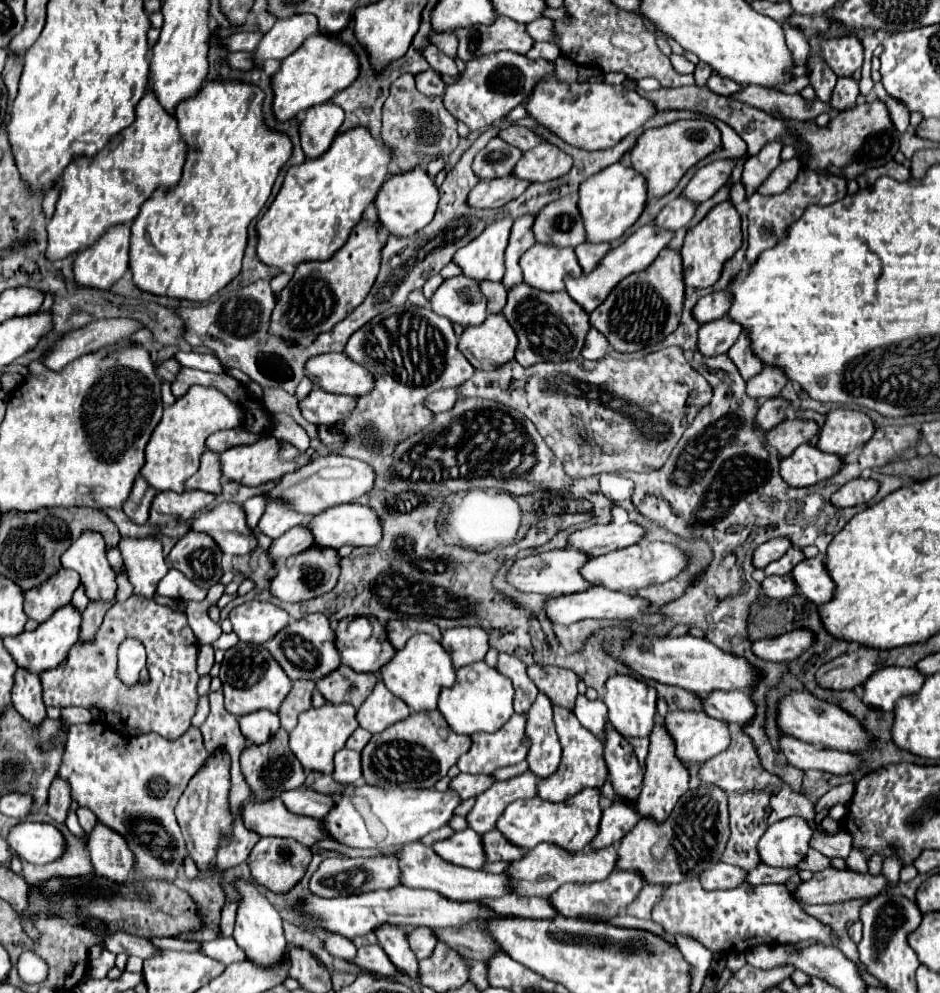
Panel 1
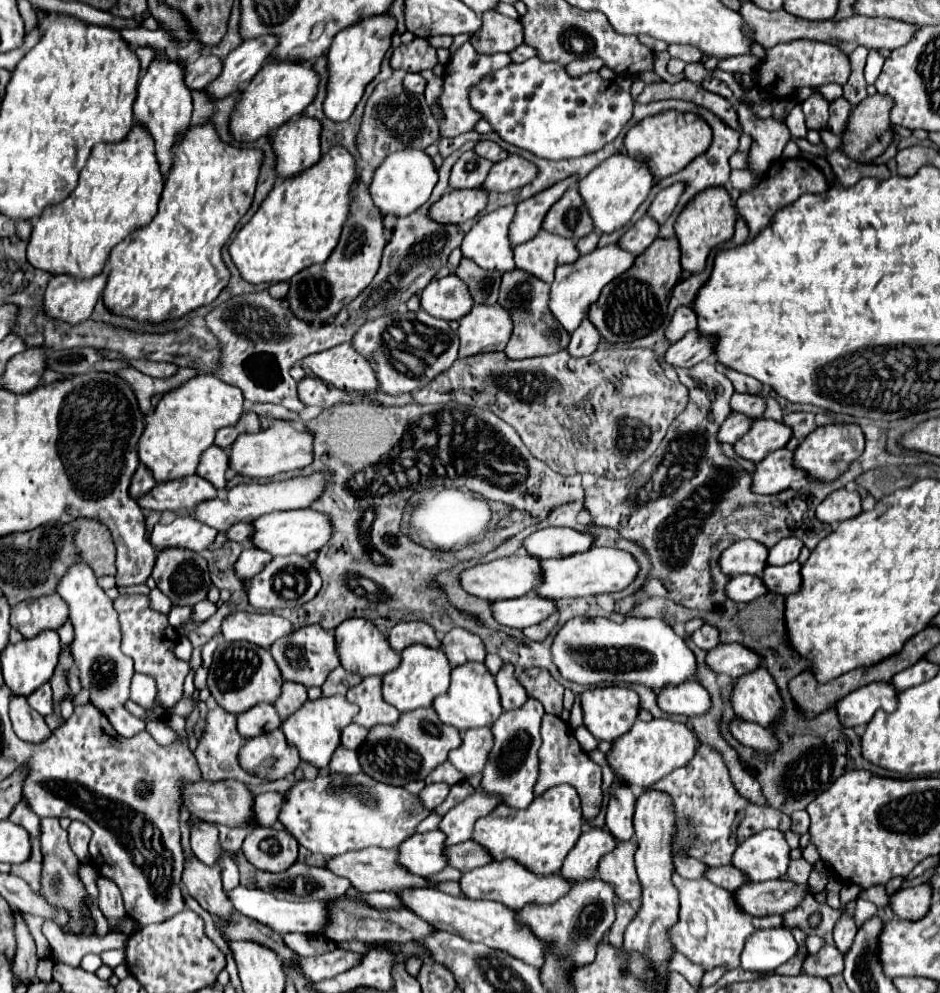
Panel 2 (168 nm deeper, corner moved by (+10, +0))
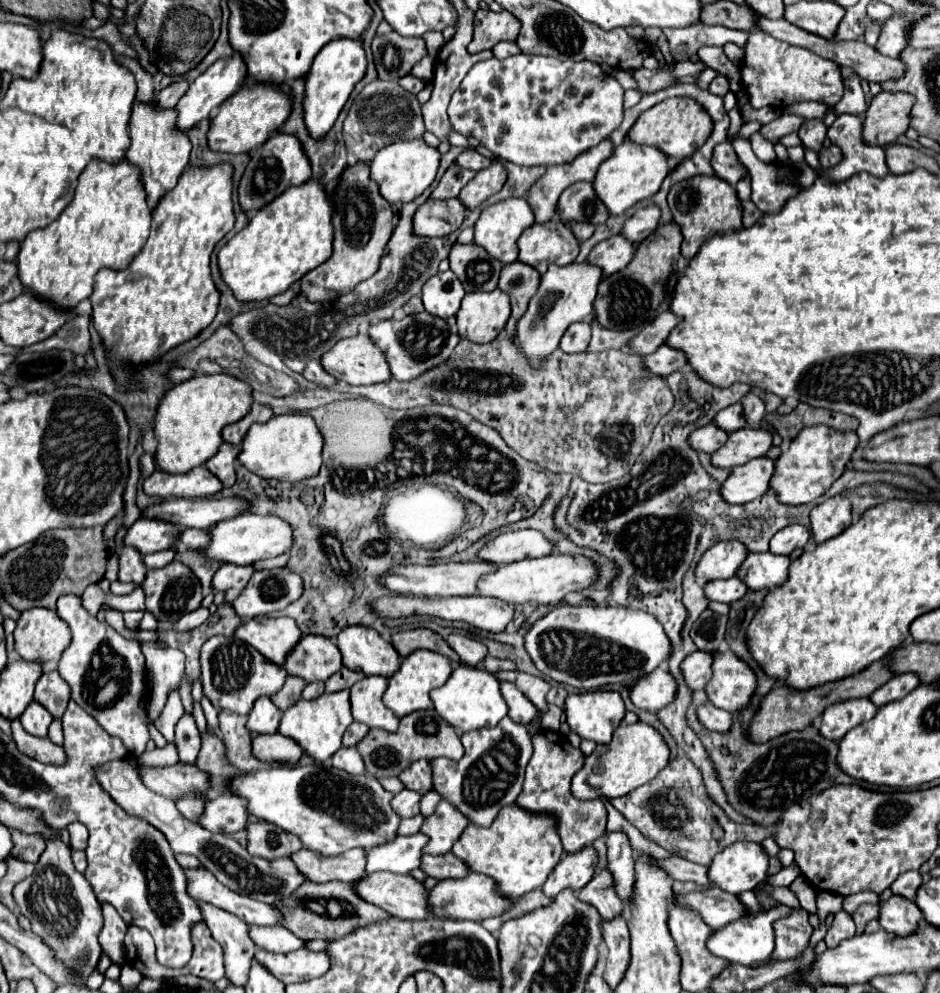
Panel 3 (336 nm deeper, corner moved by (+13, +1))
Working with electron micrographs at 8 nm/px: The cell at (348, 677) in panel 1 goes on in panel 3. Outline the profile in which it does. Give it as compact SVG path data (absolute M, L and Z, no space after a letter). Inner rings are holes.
M342 667L332 677L326 679L326 693L336 693L336 691L342 691L342 689L350 689L360 679L364 679L364 673L350 671L350 669Z

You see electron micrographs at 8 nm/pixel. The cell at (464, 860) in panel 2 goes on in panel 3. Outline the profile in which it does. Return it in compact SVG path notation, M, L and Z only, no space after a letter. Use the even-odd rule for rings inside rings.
M454 853L424 855L424 865L420 869L428 877L436 877L436 879L462 879L470 873L468 865Z

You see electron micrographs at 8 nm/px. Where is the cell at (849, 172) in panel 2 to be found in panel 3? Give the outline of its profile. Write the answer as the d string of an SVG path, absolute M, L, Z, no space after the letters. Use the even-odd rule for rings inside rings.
M830 145L828 149L820 151L820 165L822 167L834 167L834 165L838 165L842 161L842 157L844 157L842 149L836 147L836 145Z

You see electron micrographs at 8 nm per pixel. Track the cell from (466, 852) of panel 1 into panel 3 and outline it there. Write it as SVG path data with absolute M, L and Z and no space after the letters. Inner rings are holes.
M424 833L400 835L396 837L396 841L388 845L370 849L366 869L368 873L390 871L390 873L408 875L410 871L422 865L422 855L424 855L422 849L426 847L426 843L428 843L428 837Z

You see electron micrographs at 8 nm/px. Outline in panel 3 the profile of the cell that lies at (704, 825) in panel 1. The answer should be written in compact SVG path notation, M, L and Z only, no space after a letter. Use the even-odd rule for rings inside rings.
M602 869L598 875L594 875L592 881L580 889L578 897L584 897L584 901L596 905L598 913L602 913L602 919L612 919L624 909L624 901L618 897L616 883L608 869Z

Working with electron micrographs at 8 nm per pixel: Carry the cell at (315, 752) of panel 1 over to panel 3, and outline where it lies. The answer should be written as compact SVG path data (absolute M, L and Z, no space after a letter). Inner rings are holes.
M344 689L340 693L324 693L312 701L300 699L296 705L292 705L284 713L278 731L284 737L294 739L304 749L304 753L308 753L314 761L322 763L322 761L330 759L342 747L342 735L344 735L346 727L352 723L348 695L350 695L348 689Z

